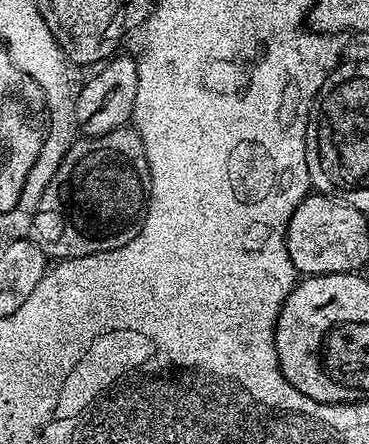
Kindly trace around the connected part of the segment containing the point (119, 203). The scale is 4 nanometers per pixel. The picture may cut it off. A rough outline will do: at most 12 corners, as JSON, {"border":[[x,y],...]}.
{"border":[[135,127],[73,139],[36,203],[56,262],[126,246],[144,223]]}

